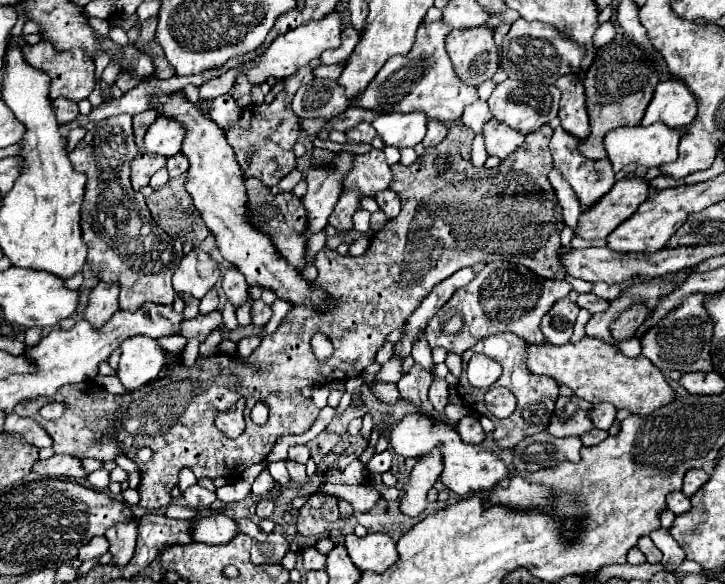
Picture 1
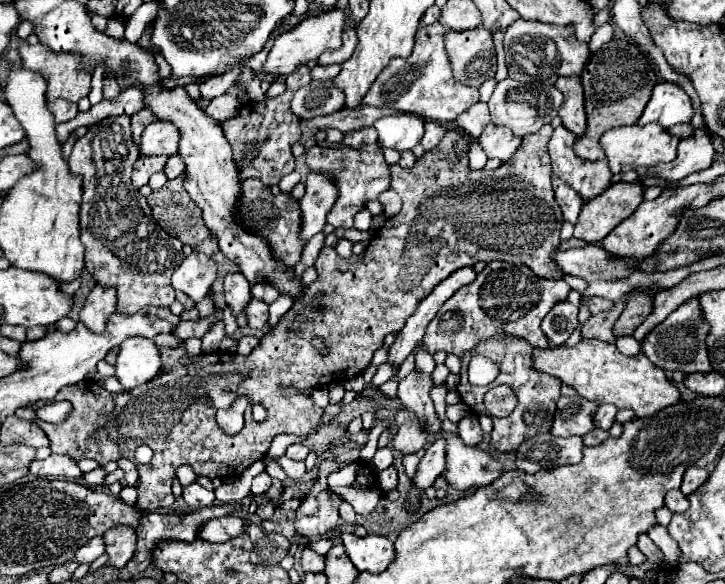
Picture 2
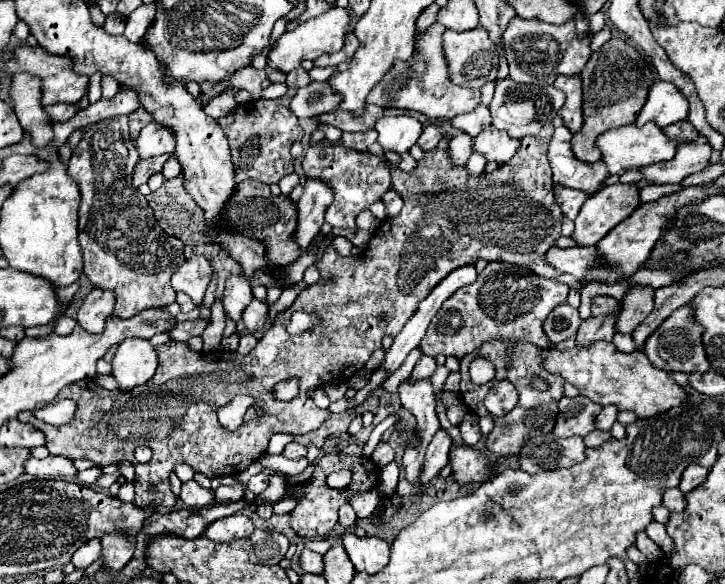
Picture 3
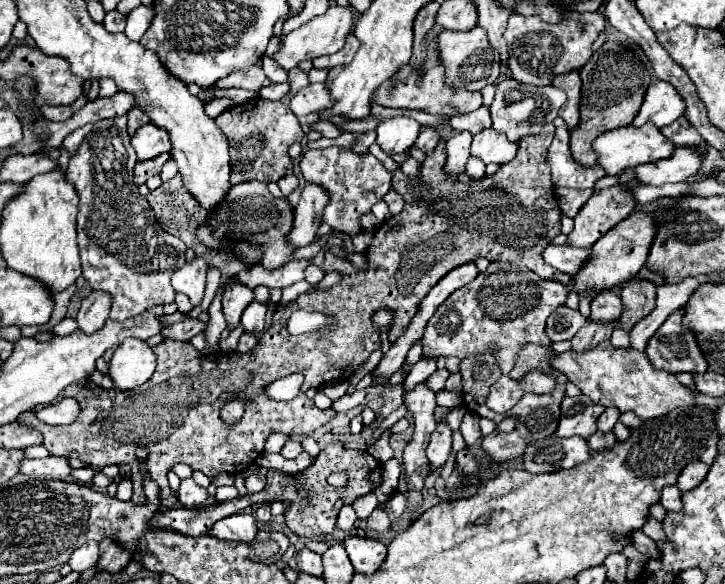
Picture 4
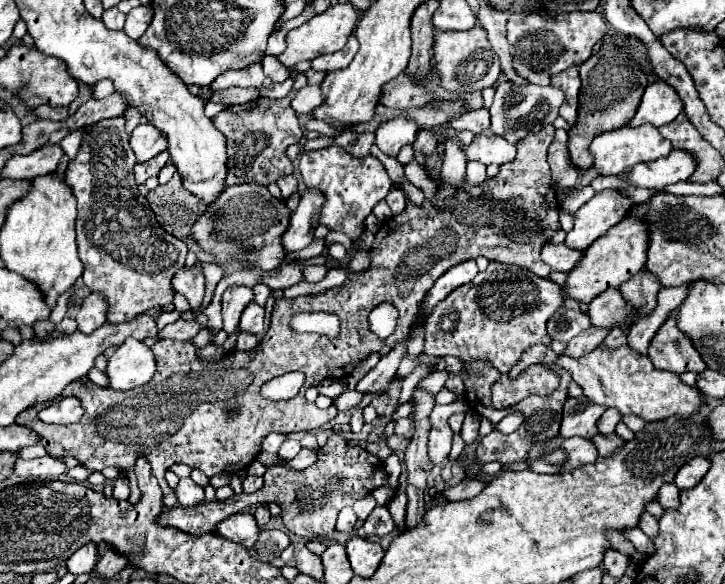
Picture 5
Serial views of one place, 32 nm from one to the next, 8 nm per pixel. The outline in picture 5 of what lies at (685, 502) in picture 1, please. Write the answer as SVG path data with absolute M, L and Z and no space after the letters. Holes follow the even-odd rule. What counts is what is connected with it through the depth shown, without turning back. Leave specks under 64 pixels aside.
M664 484L664 486L660 488L658 502L660 502L666 510L676 510L676 508L680 506L680 490L676 488L676 484Z

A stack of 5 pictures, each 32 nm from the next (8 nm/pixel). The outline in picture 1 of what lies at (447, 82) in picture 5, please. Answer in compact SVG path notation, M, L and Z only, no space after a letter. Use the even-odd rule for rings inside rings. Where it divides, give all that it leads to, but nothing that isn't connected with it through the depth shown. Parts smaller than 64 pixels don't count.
M490 26L452 30L446 36L446 52L458 78L470 86L490 80L498 70L498 48Z

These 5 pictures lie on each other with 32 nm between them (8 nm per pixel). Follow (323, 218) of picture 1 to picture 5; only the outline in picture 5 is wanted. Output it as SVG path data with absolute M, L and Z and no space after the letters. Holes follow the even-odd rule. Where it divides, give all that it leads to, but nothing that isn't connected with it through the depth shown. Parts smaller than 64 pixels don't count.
M306 188L302 192L298 208L292 212L290 228L282 236L282 244L288 252L296 252L306 248L314 240L316 230L316 216L320 216L320 204L324 204L324 196L320 192L312 192L312 188Z

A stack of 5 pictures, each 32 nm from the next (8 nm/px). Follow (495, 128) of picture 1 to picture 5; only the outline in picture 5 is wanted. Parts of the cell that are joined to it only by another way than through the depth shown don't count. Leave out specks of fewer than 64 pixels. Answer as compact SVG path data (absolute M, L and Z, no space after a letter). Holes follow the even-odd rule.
M490 128L476 134L474 142L466 148L468 160L480 160L482 164L506 164L516 156L516 146L496 136Z

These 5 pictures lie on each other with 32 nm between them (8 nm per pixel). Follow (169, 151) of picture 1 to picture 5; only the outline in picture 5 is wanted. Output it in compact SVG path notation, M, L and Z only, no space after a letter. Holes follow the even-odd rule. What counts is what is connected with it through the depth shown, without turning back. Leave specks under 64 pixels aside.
M140 124L130 136L130 146L136 152L138 162L148 162L168 148L168 140L152 124Z

